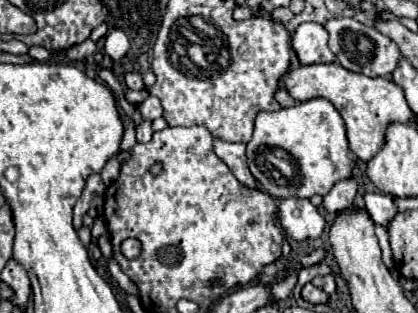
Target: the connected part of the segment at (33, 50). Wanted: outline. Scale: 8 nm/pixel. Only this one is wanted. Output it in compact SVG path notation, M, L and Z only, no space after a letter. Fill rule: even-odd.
M32 46L29 48L28 55L36 61L46 61L52 55L57 54L59 56L64 55L65 51L62 52L50 52L50 50L46 50L40 46Z

